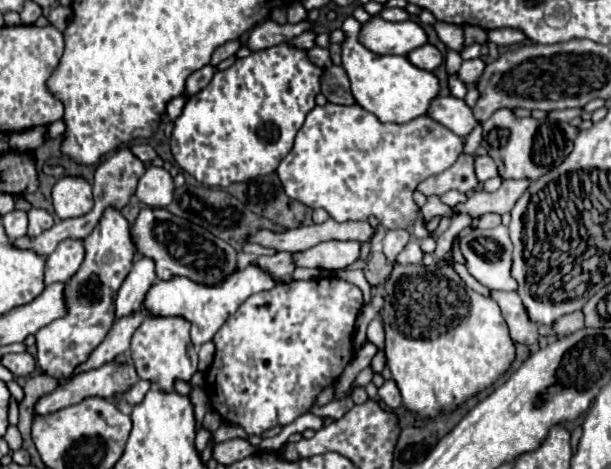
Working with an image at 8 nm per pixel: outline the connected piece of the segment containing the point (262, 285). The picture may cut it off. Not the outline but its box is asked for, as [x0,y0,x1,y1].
[143,263,279,347]

